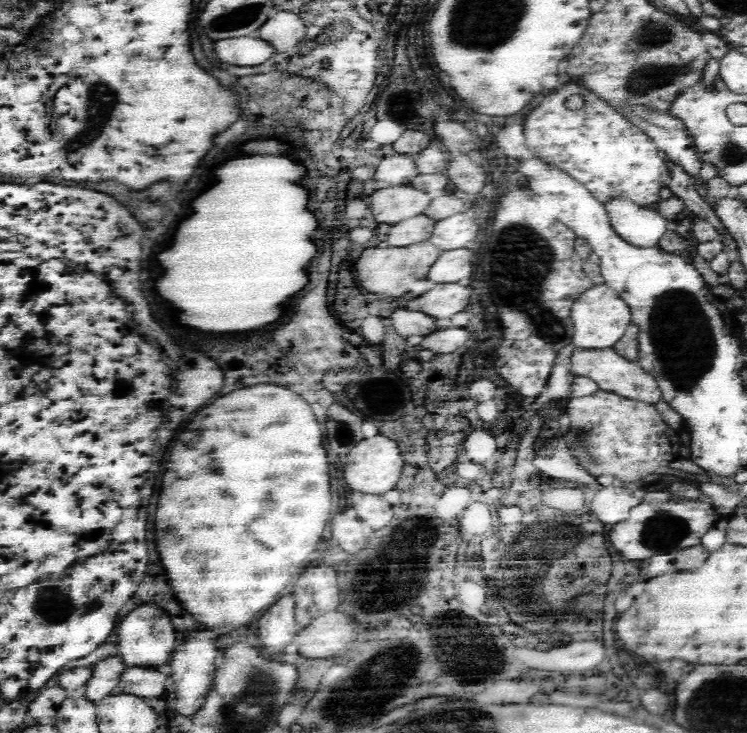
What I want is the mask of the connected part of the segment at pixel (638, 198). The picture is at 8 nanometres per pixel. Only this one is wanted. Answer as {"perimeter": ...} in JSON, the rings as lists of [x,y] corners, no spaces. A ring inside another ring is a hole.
{"perimeter":[[[558,86],[526,116],[524,134],[530,150],[538,150],[546,162],[558,162],[558,166],[582,182],[600,204],[622,194],[632,198],[634,204],[648,208],[658,206],[662,202],[660,190],[672,180],[668,158],[658,156],[658,146],[650,134],[630,122],[618,108],[592,94],[586,86]],[[574,94],[586,100],[580,114],[566,108],[566,100]]]}

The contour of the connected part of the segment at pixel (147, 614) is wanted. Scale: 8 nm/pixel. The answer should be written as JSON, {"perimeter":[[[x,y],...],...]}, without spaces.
{"perimeter":[[[144,604],[132,610],[118,626],[118,652],[126,664],[132,666],[162,666],[168,664],[176,644],[176,628],[170,616],[156,604]]]}

